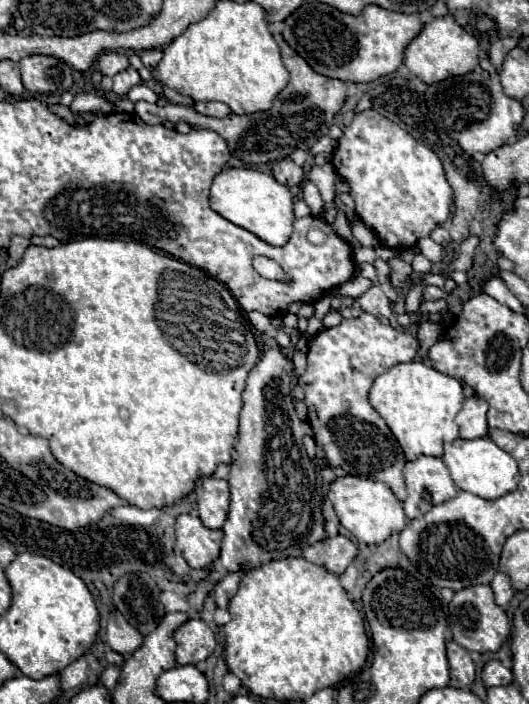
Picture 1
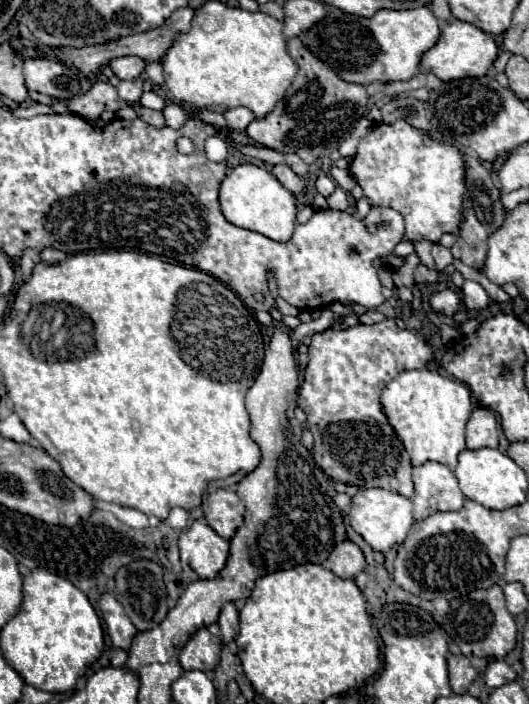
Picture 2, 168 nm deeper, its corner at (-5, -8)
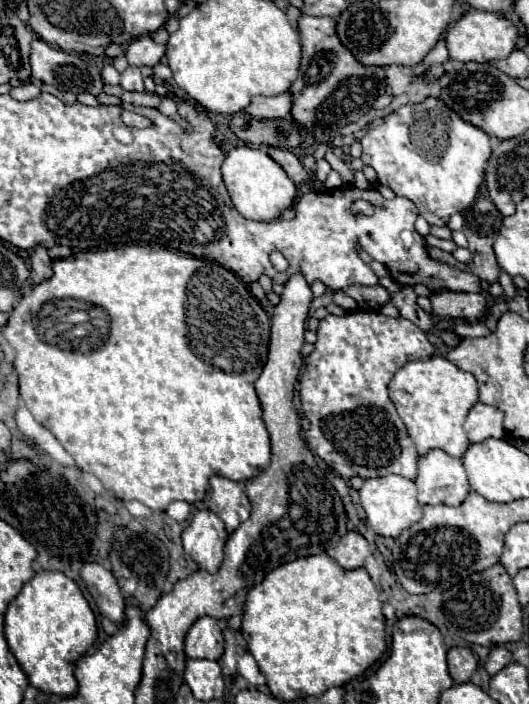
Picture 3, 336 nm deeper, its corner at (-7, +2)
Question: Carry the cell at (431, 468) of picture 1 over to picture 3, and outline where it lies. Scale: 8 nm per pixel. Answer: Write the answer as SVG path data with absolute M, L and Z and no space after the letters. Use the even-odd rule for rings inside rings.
M430 450L418 460L418 502L458 506L470 492L464 466L444 450Z

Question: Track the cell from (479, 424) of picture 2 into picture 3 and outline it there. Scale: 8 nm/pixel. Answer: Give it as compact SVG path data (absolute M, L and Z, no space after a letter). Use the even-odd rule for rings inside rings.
M476 402L472 406L472 410L468 412L466 418L466 432L468 432L468 440L472 444L482 442L486 438L504 438L504 412L498 410L496 406L488 406L482 402Z

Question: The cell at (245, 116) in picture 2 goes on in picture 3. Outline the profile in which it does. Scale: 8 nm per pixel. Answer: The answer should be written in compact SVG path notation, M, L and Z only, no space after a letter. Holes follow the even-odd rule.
M290 92L274 96L274 98L266 98L266 96L256 96L252 98L250 106L244 110L248 114L252 114L254 118L286 118L290 116Z

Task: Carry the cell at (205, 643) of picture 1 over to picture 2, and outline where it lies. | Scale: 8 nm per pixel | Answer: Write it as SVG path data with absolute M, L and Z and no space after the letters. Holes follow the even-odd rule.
M202 628L180 650L180 664L184 670L212 672L220 662L220 650L222 650L220 638L210 634L208 628Z

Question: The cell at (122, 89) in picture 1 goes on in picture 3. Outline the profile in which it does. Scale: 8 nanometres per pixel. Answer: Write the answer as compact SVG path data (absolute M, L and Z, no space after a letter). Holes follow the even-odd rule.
M128 66L128 68L122 72L122 82L120 82L120 86L122 86L124 90L130 90L130 92L144 92L140 68Z

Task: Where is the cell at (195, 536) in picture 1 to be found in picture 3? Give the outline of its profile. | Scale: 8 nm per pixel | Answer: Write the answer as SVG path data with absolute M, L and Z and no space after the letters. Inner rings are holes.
M198 510L182 532L184 552L206 572L216 574L224 558L224 544L228 532L224 522L210 510Z

